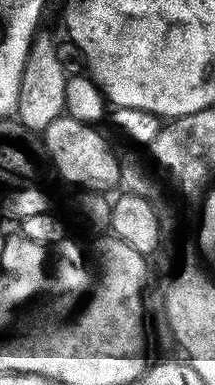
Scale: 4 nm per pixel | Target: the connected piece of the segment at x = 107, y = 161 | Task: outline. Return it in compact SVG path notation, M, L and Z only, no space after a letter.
M65 113L41 132L41 139L56 173L65 182L75 187L84 187L87 191L103 191L106 187L114 188L118 184L120 160L115 160L102 133L92 124L70 119Z

